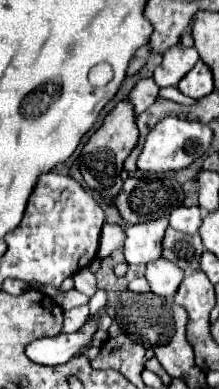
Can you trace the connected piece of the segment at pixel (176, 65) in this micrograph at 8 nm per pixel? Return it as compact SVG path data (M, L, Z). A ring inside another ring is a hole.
M175 44L163 54L161 66L155 70L155 84L157 86L177 86L179 80L195 66L199 60L199 54L195 48L185 48L181 44Z

